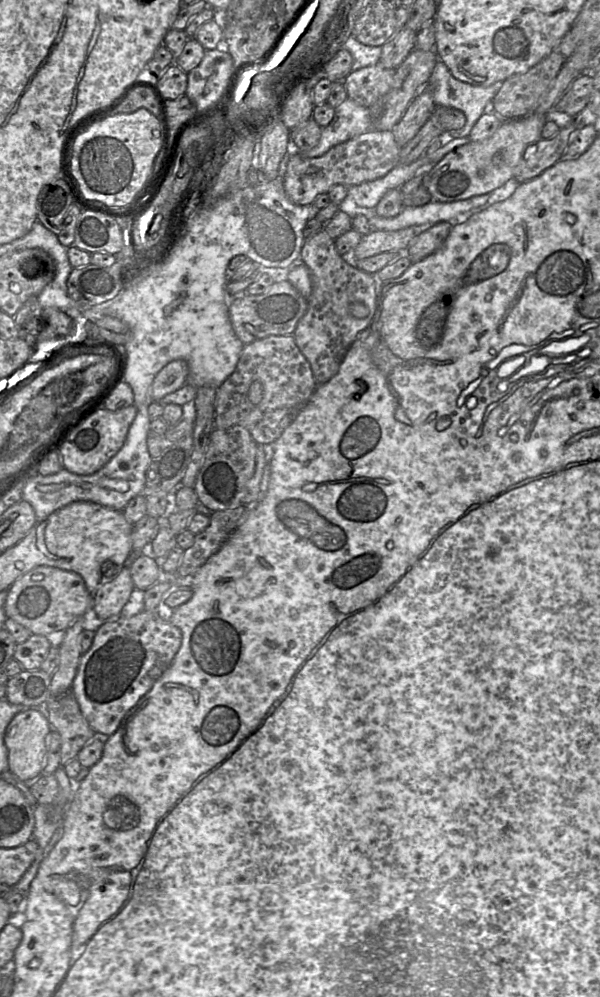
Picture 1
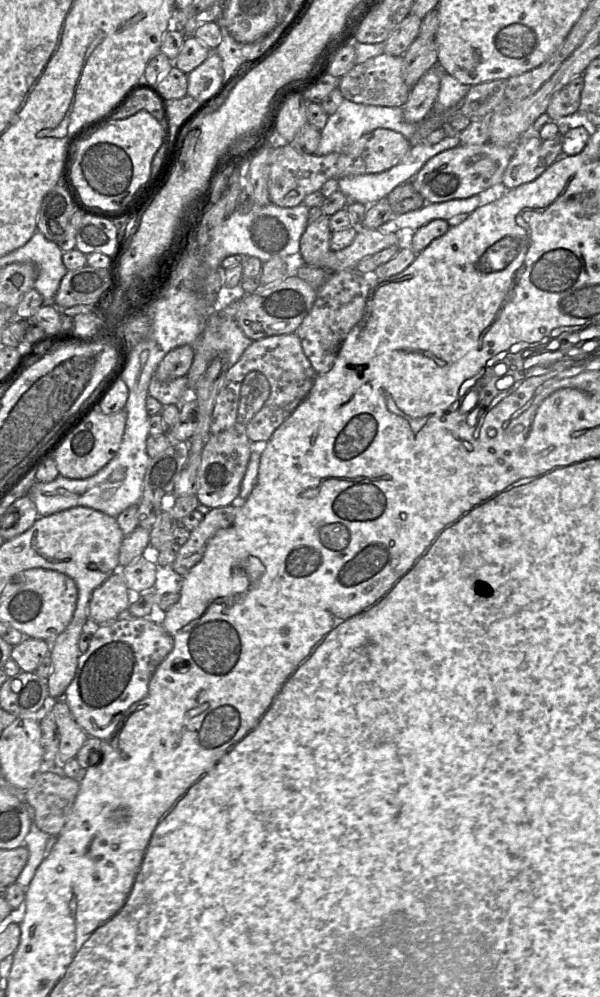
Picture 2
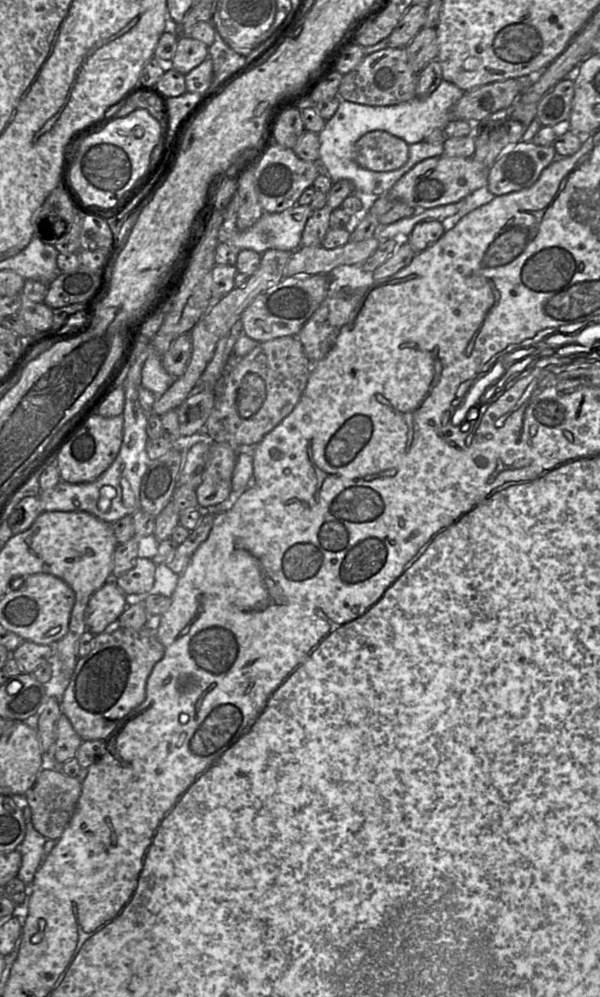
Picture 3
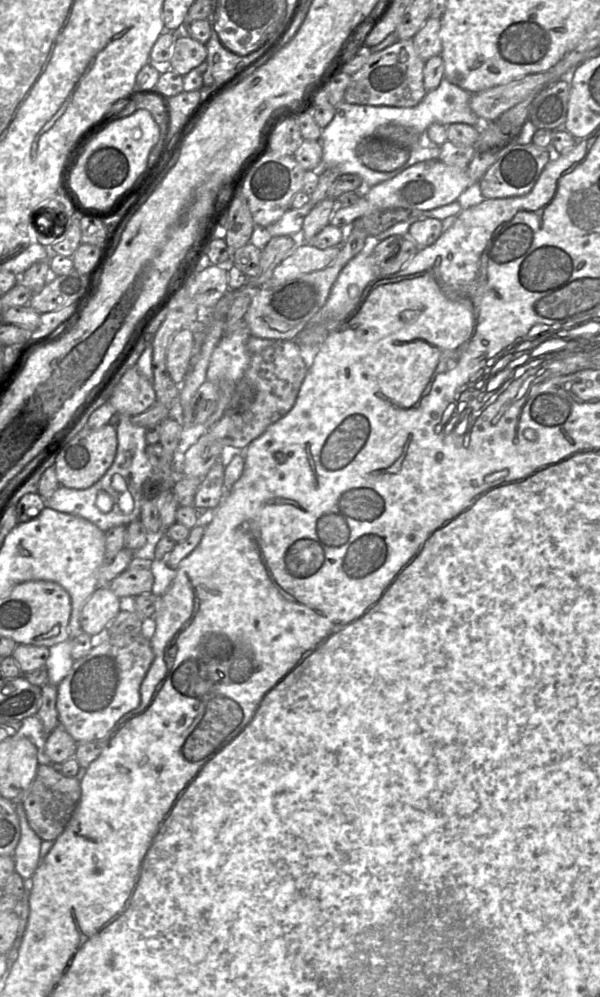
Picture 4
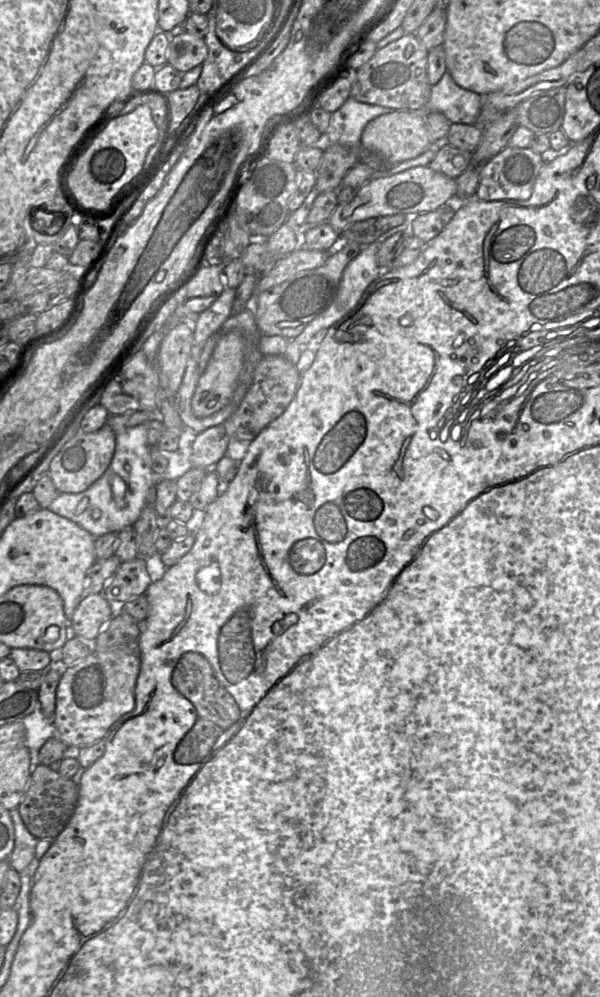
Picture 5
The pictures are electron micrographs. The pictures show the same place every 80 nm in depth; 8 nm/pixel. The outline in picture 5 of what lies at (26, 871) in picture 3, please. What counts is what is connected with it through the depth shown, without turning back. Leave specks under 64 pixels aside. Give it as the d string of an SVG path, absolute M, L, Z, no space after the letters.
M17 808L9 811L14 826L15 844L8 862L10 867L19 873L26 869L35 857L38 839L29 832Z

